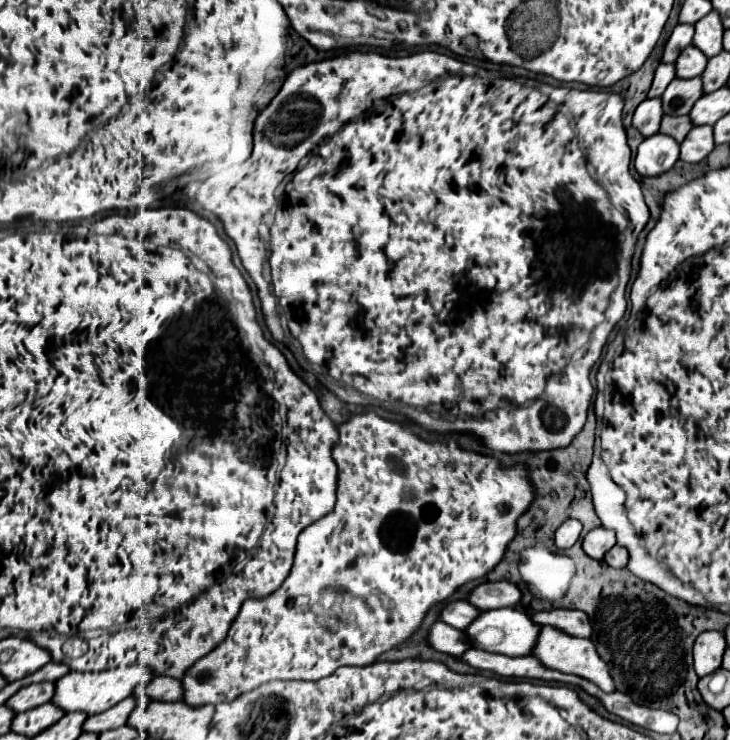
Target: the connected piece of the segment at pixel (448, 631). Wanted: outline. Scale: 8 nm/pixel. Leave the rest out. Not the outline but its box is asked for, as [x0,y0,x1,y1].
[428,621,472,657]

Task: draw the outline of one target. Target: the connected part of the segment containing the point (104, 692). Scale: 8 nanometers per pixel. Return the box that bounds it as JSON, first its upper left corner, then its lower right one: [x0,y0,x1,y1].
[54,665,156,715]

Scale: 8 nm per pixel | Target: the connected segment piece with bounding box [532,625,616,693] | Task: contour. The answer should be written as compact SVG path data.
M544 625L544 629L540 631L540 639L536 643L536 649L532 651L534 657L538 657L546 667L550 669L560 669L562 673L572 673L572 675L580 675L584 679L594 681L602 691L610 693L614 691L614 681L610 675L610 667L606 665L606 661L596 653L596 645L592 643L592 639L582 639L582 637L568 637L568 633L560 633L560 629L552 629L552 625Z

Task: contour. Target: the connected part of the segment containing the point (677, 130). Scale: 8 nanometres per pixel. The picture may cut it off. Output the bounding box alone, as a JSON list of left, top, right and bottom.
[660,115,692,143]

